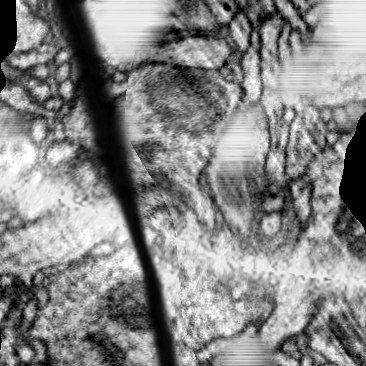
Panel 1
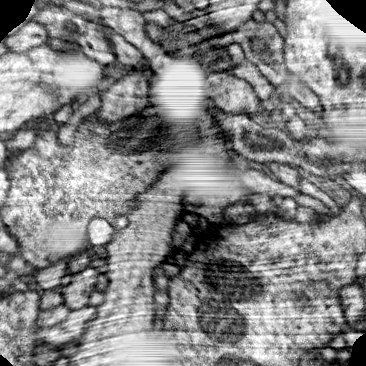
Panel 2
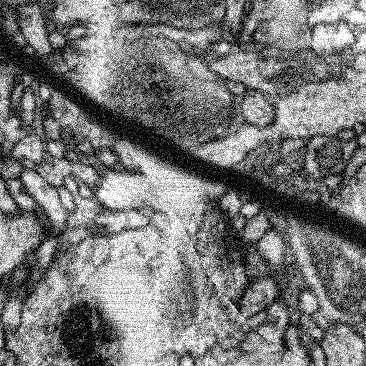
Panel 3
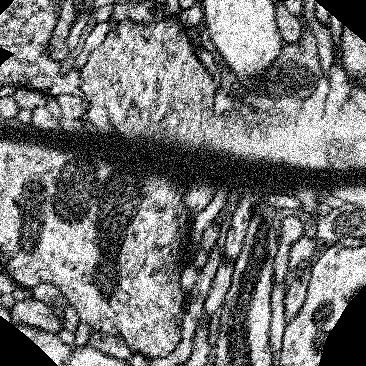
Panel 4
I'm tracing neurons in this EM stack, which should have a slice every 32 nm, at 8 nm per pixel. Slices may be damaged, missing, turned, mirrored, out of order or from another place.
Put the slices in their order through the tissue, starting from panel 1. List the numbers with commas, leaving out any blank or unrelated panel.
1, 2, 4, 3

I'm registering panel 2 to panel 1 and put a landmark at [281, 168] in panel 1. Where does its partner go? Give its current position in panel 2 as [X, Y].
[271, 87]

